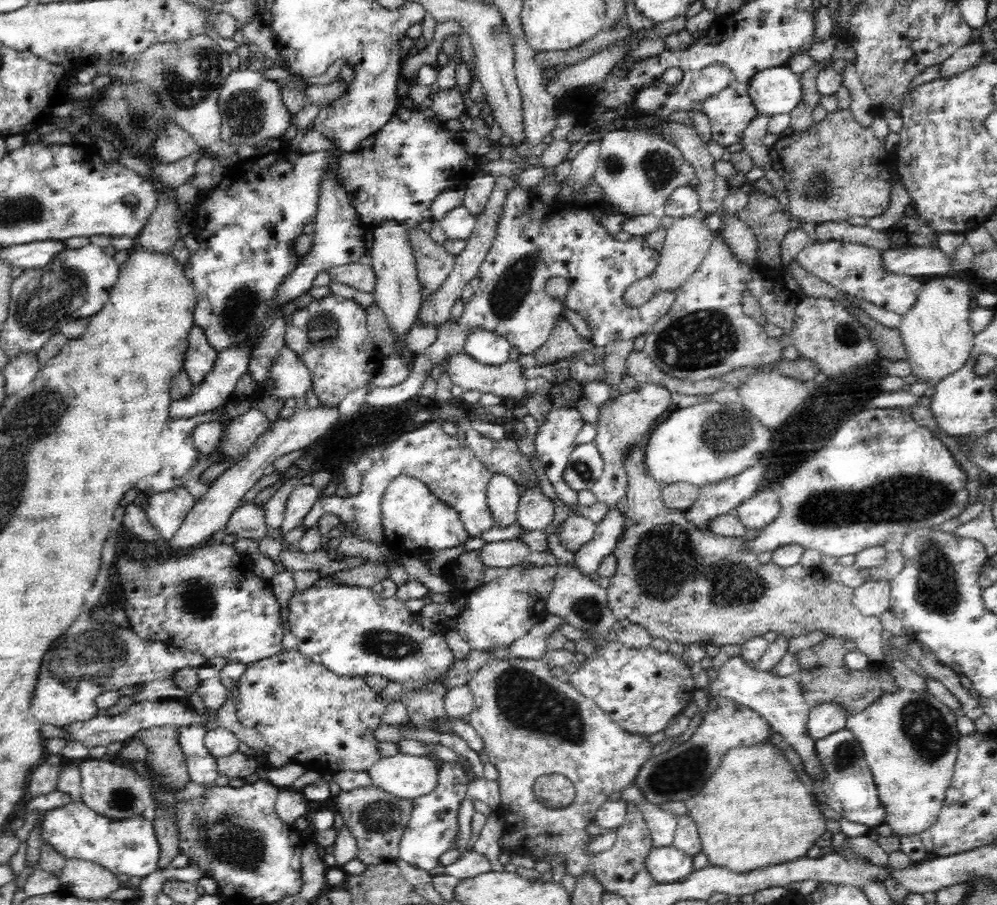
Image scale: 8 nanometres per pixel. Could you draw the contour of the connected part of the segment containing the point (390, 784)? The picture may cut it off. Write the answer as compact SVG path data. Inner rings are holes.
M397 753L376 760L367 772L373 786L390 794L391 797L411 802L419 795L426 795L435 790L439 782L438 766L439 762L430 757Z

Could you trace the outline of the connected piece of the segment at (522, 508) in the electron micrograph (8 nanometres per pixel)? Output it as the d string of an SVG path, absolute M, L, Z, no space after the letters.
M530 486L521 493L517 522L525 530L544 531L554 516L554 505L539 486Z

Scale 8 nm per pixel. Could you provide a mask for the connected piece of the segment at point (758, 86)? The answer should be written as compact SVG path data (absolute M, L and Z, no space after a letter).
M787 65L756 71L747 88L756 110L771 117L790 114L800 104L804 92L800 75L794 74Z

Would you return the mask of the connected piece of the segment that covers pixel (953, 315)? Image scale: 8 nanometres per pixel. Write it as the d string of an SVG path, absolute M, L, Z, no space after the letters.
M924 278L913 309L902 315L898 326L906 358L918 382L937 384L960 370L970 358L975 332L969 323L972 311L972 285L956 278Z

